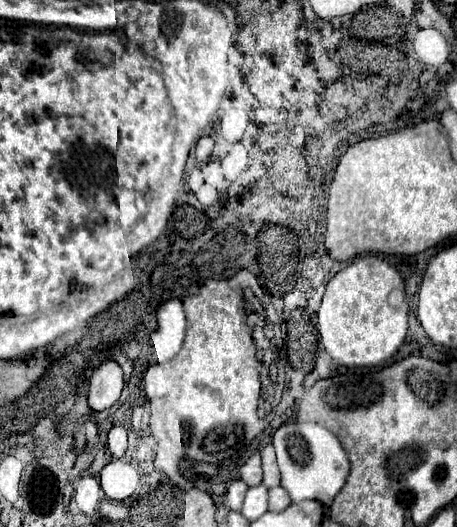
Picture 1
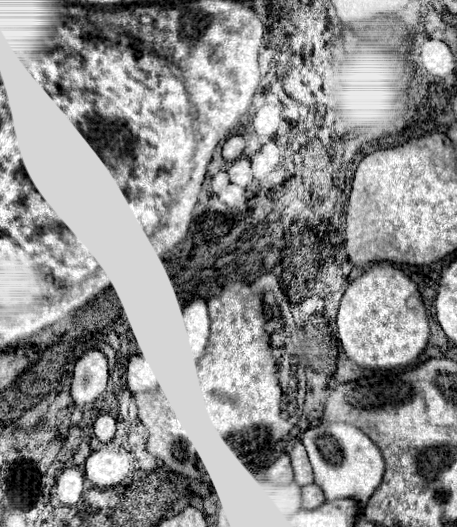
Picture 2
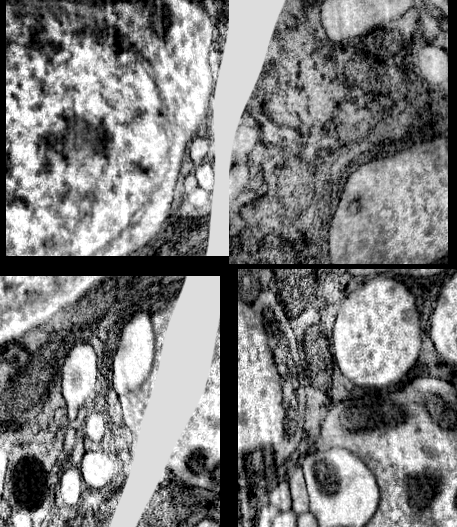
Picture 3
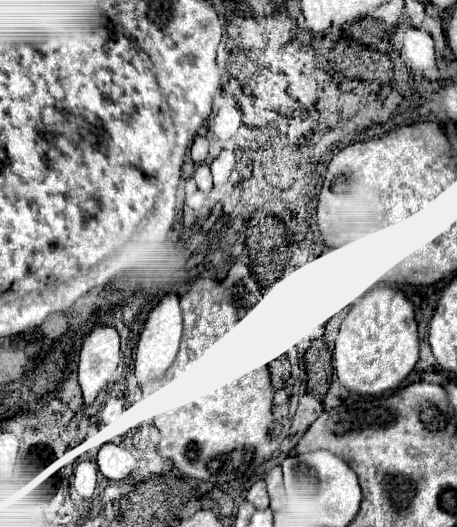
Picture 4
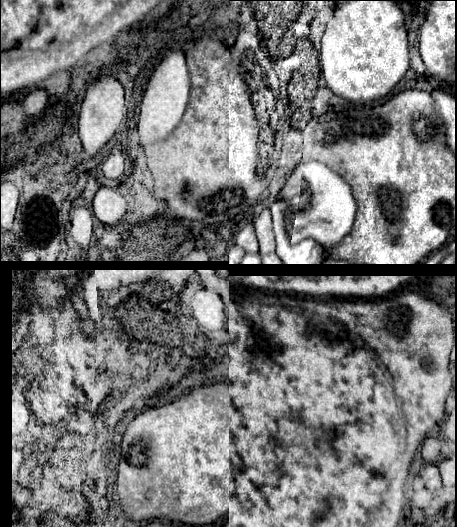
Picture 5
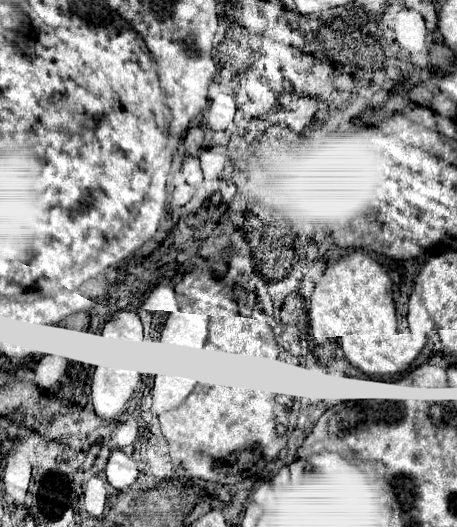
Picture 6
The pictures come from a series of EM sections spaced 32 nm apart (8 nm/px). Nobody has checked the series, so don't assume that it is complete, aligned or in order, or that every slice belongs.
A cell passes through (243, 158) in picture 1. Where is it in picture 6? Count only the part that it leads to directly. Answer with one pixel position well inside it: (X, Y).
(213, 160)

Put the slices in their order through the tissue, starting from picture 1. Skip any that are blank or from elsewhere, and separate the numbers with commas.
1, 2, 3, 4, 5, 6

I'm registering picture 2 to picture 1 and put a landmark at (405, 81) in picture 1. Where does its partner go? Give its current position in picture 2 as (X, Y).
(413, 93)

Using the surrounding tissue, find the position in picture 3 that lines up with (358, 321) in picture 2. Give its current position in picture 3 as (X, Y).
(353, 336)

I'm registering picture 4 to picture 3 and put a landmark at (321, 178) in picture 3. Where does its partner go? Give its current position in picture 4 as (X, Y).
(304, 158)

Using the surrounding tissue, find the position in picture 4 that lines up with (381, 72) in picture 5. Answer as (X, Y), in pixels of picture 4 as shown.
(391, 365)

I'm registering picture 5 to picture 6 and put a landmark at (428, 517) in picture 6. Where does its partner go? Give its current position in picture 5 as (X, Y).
(413, 227)

